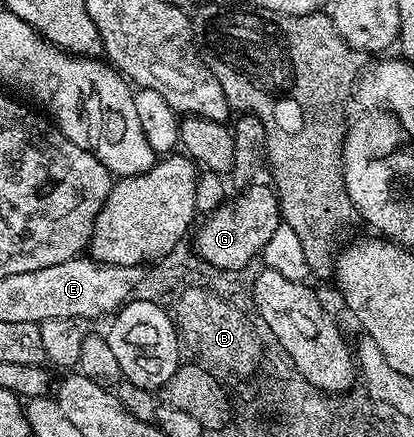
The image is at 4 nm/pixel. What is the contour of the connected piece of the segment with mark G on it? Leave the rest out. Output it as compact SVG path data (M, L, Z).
M255 181L245 188L238 196L227 198L218 208L209 212L202 224L197 224L193 232L192 250L202 259L214 260L225 267L238 267L246 259L257 260L262 254L264 245L272 233L276 233L282 217L282 211L278 207L278 193L269 182Z

